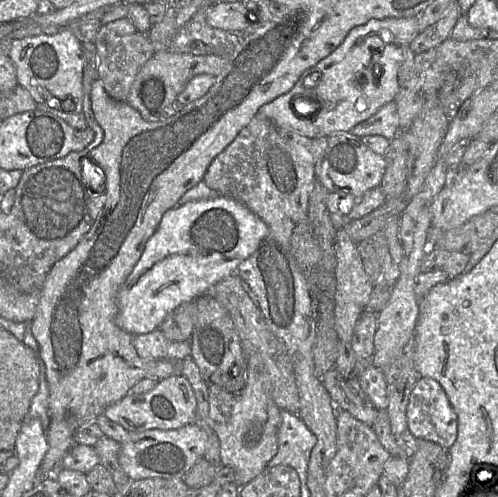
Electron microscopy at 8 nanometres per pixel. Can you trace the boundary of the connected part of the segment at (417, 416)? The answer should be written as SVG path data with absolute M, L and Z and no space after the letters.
M420 377L407 406L407 431L417 439L424 439L450 449L457 439L457 415L442 386L434 379Z

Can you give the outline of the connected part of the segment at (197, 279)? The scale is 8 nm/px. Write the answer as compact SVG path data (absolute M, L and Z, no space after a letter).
M222 195L166 211L118 292L117 325L133 336L157 330L177 307L209 294L217 282L237 273L239 264L251 256L268 231L265 222L244 204Z

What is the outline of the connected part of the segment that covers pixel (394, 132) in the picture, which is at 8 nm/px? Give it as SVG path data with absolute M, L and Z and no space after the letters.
M396 103L385 104L369 119L356 125L351 132L360 138L367 135L380 135L390 141L393 140L400 134Z

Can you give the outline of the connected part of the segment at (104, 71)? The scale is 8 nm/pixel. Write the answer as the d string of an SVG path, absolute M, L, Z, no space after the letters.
M105 25L99 28L94 44L98 54L98 79L117 101L127 101L131 85L142 66L153 56L154 46L147 33L118 35Z

